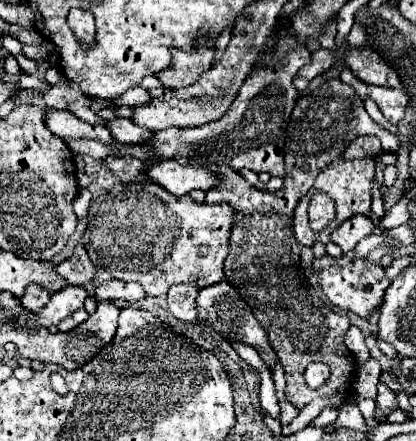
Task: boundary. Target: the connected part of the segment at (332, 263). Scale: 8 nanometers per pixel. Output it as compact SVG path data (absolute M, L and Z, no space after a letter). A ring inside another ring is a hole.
M346 252L342 258L332 258L324 254L322 258L316 258L312 262L312 272L316 274L322 292L334 306L352 310L358 316L370 316L370 312L382 304L384 290L390 286L390 280L386 278L384 266L380 262L372 264L354 252Z

